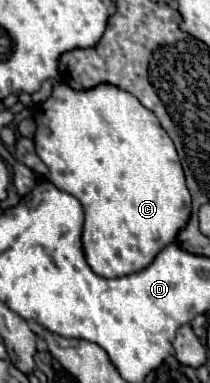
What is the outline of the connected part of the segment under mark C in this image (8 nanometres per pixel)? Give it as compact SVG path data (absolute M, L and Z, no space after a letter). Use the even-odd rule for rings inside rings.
M55 85L51 97L41 103L37 109L35 109L35 123L37 123L37 131L35 131L35 147L37 147L37 155L41 157L41 161L49 167L49 173L51 173L51 183L59 189L59 191L65 191L65 193L71 193L73 197L77 197L85 209L85 229L82 231L82 245L85 249L85 259L89 263L89 267L101 275L101 277L123 277L123 275L131 275L131 273L137 273L141 269L145 269L153 259L155 255L169 243L175 241L179 229L183 229L183 225L187 223L189 219L189 213L191 213L191 195L189 195L189 189L185 185L185 175L183 175L183 169L179 165L179 157L177 157L177 151L175 151L175 145L173 141L167 137L165 129L159 125L157 117L145 109L137 97L131 97L131 93L123 93L123 89L115 89L113 85L99 85L95 89L87 89L87 91L75 91L71 89L69 85Z

